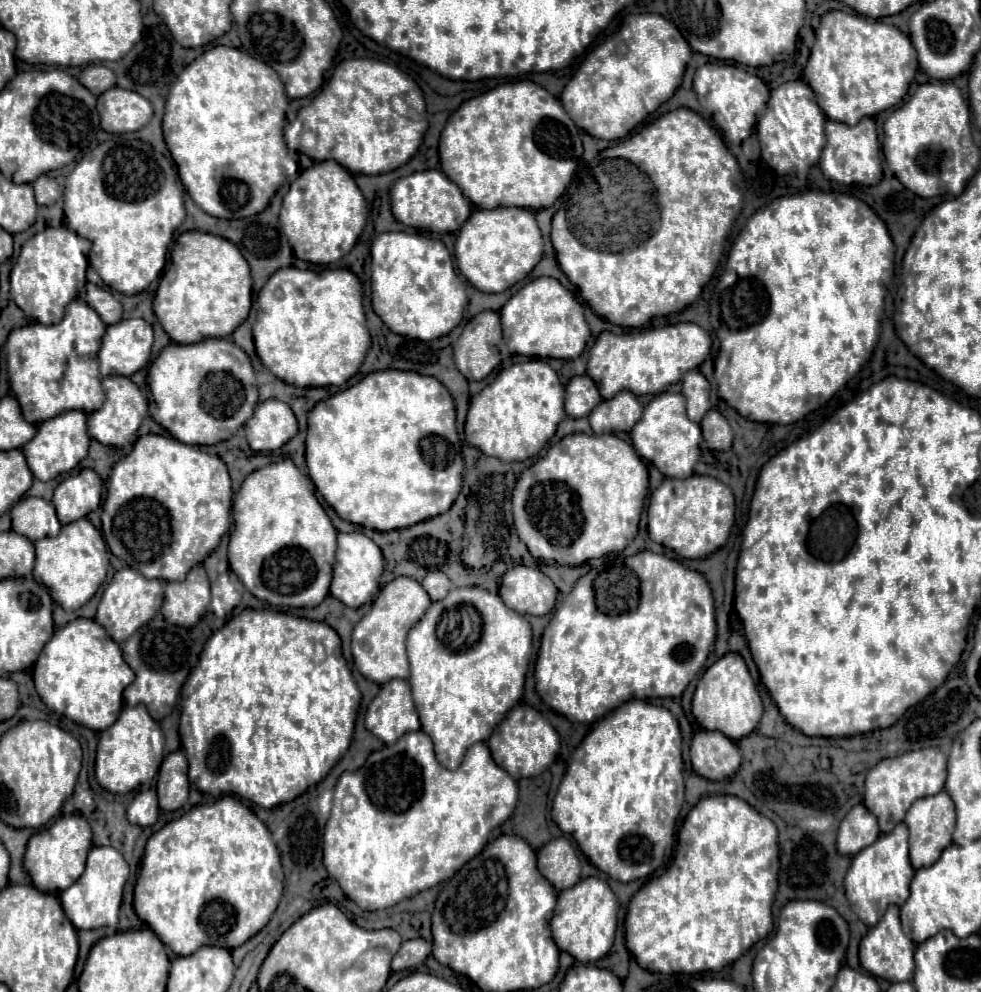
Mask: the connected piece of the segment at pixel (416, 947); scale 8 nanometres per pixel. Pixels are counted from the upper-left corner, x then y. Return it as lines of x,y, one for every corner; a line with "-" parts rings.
417,938
417,940
407,940
401,944
397,956
393,958
393,972
401,972
405,968
413,968
417,964
423,964
425,958
431,954
431,944

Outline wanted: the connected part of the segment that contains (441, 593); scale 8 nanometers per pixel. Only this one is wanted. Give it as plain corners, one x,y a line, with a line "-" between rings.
435,570
423,578
423,588
427,590
431,600
439,600
439,598
445,598
447,592
451,590
451,580
443,572

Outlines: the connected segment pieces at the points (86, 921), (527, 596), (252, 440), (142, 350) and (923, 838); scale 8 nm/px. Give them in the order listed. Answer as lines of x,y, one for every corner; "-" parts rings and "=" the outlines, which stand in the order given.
95,846
87,856
87,868
81,878
61,892
61,902
67,918
71,918
77,930
93,930
103,926
117,926
119,906
123,898
123,886
129,876
129,864
123,854
111,846
=
515,566
505,572
499,586
499,596
505,606
511,606
511,610
519,614
545,616
555,606
557,588
551,578
537,568
=
265,400
255,406
255,414
245,424
245,436
253,452
273,452
297,434
293,410
281,400
=
143,318
121,320
115,326
107,326
99,350
101,376
131,376
145,368
151,356
151,346
153,328
=
939,792
935,796
927,796
917,800
907,816
905,816
905,824
909,828
909,858
911,858
911,866
915,870
919,868
927,868
931,864
937,862
939,854
951,844
951,834
955,828
955,804
949,798
947,792

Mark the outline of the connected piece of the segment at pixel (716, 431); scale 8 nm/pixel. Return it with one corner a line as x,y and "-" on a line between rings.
709,410
705,414
705,418
701,420
701,430
703,430
703,438
709,446
709,450
723,452
723,450
731,448
733,430
731,430
729,422
717,410

